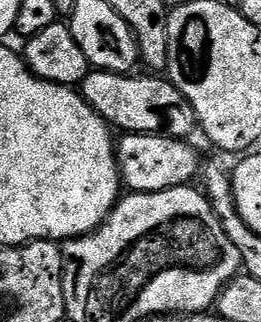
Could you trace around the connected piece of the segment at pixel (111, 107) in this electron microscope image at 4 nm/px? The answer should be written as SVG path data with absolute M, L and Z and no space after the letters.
M92 70L82 82L81 95L108 126L115 130L120 128L120 133L168 136L174 140L191 138L197 132L197 121L185 94L181 94L181 90L177 90L177 86L162 75L135 75Z

